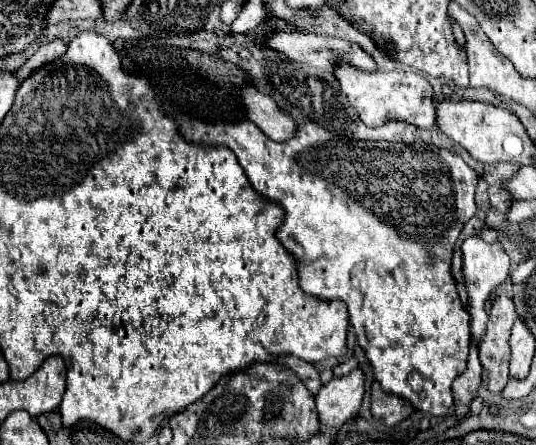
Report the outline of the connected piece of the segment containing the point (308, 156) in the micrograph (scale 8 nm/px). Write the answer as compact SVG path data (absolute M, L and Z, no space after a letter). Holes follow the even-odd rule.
M164 105L162 109L166 111L166 115L170 115L176 125L180 135L184 135L186 141L196 143L196 145L226 145L230 147L252 189L260 195L264 195L266 199L270 199L272 203L280 205L284 209L284 223L280 223L276 237L282 243L282 247L294 257L296 261L296 269L298 269L298 279L300 279L300 287L304 293L310 293L318 299L342 299L348 305L348 313L350 313L350 323L356 329L358 341L362 345L362 349L366 351L366 357L370 359L372 367L374 367L374 375L380 381L384 391L390 391L394 395L402 395L402 399L410 399L410 403L414 403L416 409L432 413L432 415L448 415L450 407L454 405L454 397L452 397L452 381L464 373L466 369L466 357L468 357L468 345L470 345L470 315L468 311L462 307L460 299L458 299L458 291L456 291L456 283L450 275L450 259L452 259L452 251L456 245L456 239L464 227L464 223L474 215L476 205L474 205L474 191L476 185L480 181L480 175L468 167L458 155L450 153L448 149L438 149L434 145L428 143L390 143L390 141L354 141L354 139L340 139L336 135L332 135L330 131L322 129L318 123L308 121L304 125L298 127L294 139L276 143L272 139L268 139L258 127L254 127L252 121L240 121L240 123L204 123L200 119L194 117L184 117L180 111L168 111ZM384 197L396 197L402 203L398 203L398 207L402 207L408 199L412 201L420 201L424 203L434 203L434 207L442 205L442 211L376 211L376 199L384 199Z

